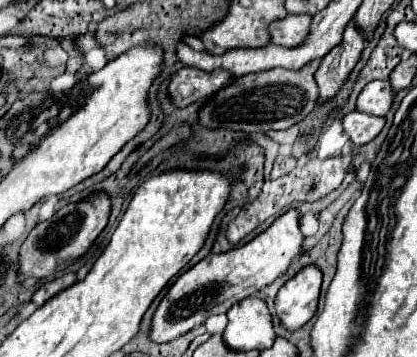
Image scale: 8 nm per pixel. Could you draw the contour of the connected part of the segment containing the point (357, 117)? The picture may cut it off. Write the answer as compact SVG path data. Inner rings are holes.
M353 111L343 117L343 129L355 145L365 145L373 141L381 133L383 125L385 125L383 117L367 115L361 111Z

